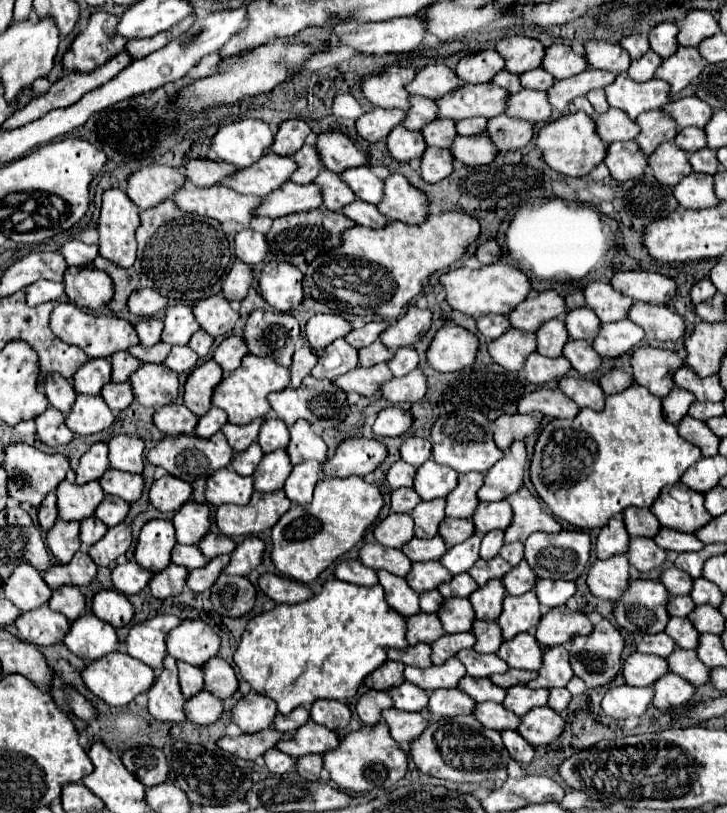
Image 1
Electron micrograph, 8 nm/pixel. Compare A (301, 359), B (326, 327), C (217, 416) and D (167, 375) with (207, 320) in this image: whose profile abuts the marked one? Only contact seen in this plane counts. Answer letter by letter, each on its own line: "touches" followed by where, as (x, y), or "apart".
A: apart
B: apart
C: apart
D: apart

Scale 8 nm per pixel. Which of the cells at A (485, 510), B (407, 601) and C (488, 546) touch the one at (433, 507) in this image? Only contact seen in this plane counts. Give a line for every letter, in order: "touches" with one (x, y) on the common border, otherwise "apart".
A: apart
B: apart
C: apart

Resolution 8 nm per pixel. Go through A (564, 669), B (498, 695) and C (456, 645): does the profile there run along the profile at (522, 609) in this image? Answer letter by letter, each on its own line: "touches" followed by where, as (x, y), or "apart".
A: apart
B: apart
C: apart

